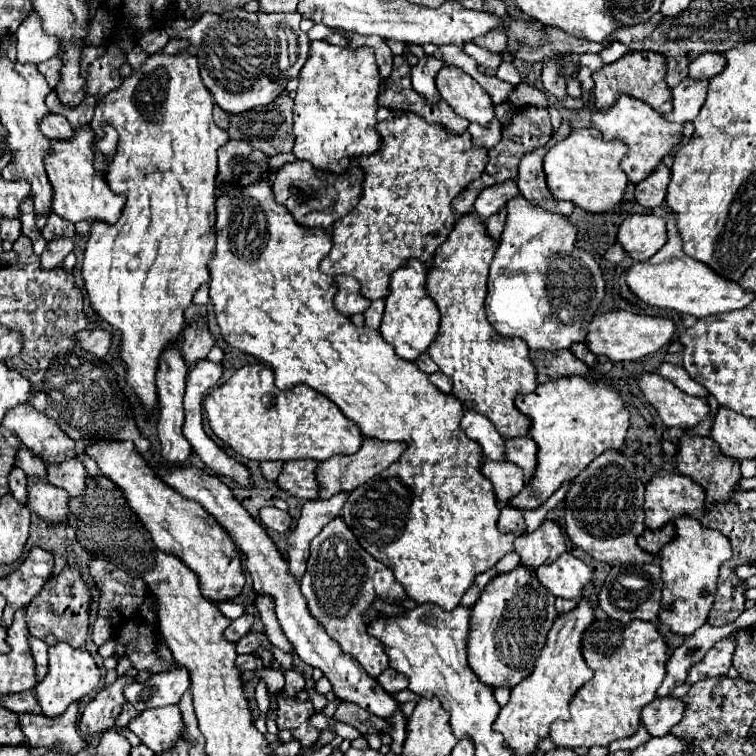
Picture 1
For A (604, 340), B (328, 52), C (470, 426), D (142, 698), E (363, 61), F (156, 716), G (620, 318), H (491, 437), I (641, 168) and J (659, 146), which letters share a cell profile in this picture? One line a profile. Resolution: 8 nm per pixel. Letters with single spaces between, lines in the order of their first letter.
A G
B E
C H
D
F
I J

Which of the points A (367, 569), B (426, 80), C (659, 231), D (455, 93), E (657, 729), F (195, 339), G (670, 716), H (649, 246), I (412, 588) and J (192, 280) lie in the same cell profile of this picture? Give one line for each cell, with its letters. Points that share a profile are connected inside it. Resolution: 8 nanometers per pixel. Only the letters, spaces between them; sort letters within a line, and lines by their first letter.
A
B
C H
D
E G
F
I
J

